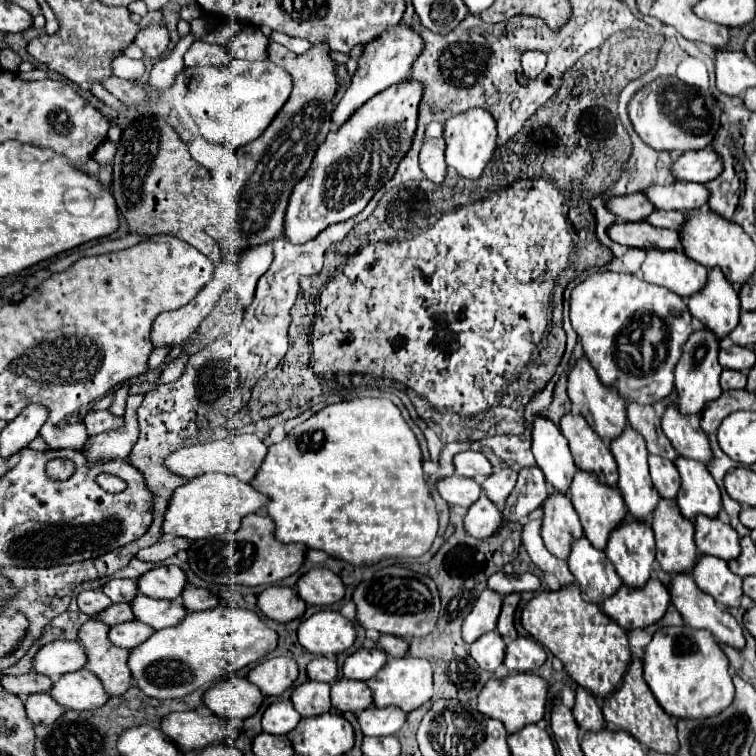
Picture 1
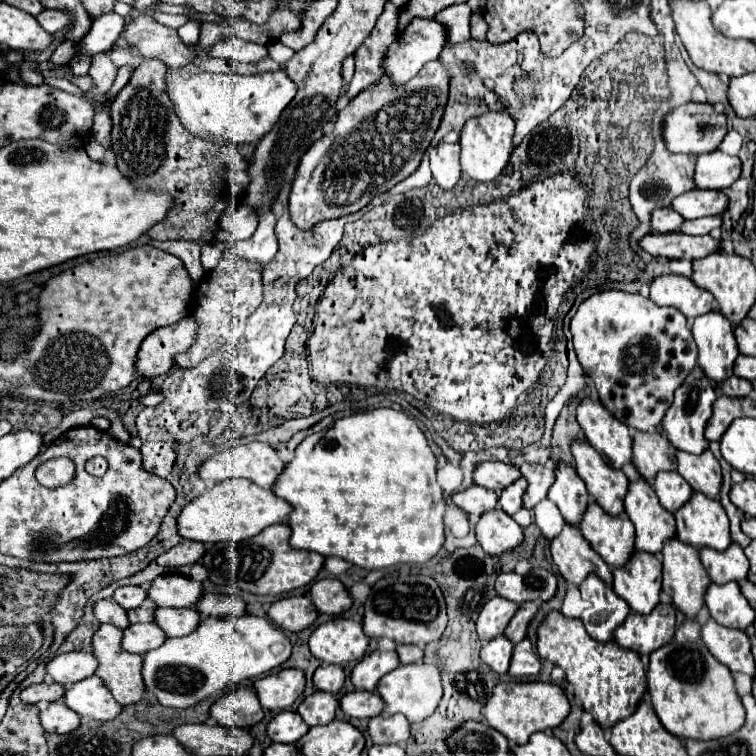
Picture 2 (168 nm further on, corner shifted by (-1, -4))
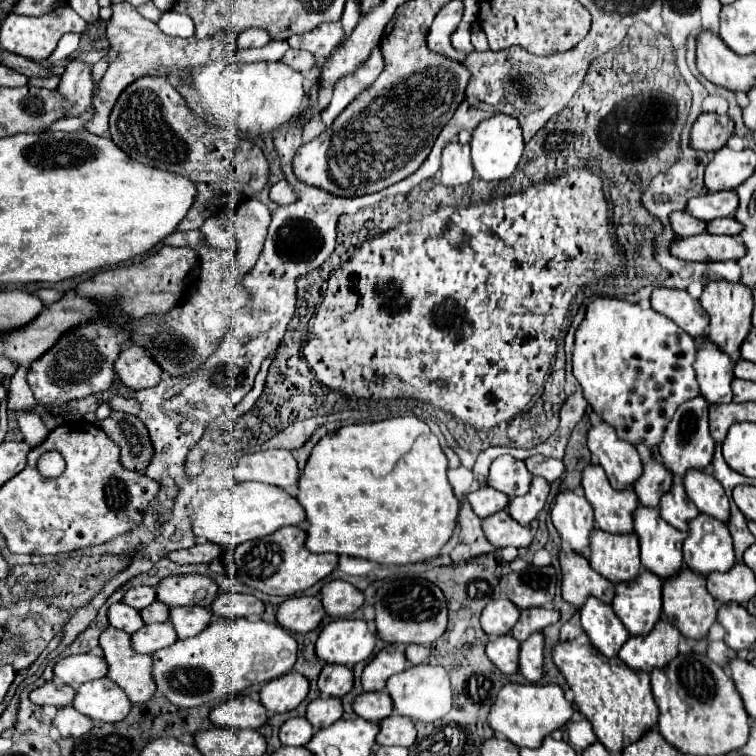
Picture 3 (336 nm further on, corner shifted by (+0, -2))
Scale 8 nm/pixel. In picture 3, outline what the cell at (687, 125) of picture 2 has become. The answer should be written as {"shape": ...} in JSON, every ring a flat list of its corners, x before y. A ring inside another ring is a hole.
{"shape":[[702,114,690,132,690,144,696,146,696,150,716,152,722,146,726,146,732,134,734,134,734,122,730,120,730,116]]}

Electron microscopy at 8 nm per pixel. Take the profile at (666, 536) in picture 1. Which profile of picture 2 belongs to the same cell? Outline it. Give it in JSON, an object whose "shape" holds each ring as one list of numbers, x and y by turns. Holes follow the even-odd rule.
{"shape":[[673,538,661,550,661,558,663,590,671,596,673,606,677,606,685,616,695,618,705,604,703,594,711,582,699,560,697,548,689,548]]}

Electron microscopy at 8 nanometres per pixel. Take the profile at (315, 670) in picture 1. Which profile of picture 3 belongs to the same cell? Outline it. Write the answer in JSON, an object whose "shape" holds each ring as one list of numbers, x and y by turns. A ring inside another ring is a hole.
{"shape":[[326,664,318,678,318,688,324,696,342,698,354,688,354,674,350,668,340,664]]}

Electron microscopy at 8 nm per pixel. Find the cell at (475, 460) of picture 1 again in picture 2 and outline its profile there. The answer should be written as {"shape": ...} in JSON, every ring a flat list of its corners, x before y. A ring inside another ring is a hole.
{"shape":[[481,462,473,470,473,482,477,486,485,486,495,492,507,488,517,478,521,478,519,468,515,468,513,464,503,464,503,462]]}

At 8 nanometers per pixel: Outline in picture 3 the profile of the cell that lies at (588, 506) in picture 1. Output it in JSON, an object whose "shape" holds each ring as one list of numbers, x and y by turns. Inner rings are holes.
{"shape":[[594,530,590,536,590,564,612,584,630,582,640,574,640,546,636,534,608,534]]}

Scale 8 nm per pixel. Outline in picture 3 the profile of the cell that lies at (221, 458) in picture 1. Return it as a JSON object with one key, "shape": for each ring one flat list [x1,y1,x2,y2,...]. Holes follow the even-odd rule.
{"shape":[[262,450,240,458,234,468,238,482,264,482,278,488,298,484,300,470,292,452,288,450]]}

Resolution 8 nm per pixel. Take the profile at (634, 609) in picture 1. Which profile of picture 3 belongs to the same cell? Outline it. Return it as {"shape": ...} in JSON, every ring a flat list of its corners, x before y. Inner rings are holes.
{"shape":[[660,620,646,638,628,638,618,658,628,668,650,674,656,668,668,666,668,662,676,658,678,642,680,632,672,624]]}

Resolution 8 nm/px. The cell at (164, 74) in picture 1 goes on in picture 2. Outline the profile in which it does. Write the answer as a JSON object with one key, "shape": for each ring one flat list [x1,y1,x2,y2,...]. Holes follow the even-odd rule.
{"shape":[[189,20,185,26,179,28,179,36,181,36,181,40,183,40,185,44,195,46,197,40,199,40,199,24,193,22,193,20]]}

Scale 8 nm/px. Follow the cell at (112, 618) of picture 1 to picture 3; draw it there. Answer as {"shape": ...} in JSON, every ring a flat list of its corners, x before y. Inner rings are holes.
{"shape":[[156,600,156,602,150,604,148,608,140,610,140,614,142,614,142,618,144,618,146,624,152,624,152,622,166,622,166,620,168,620,168,614,170,614,170,608]]}

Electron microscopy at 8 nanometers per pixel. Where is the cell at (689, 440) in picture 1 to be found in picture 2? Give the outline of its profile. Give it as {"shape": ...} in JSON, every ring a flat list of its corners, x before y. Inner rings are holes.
{"shape":[[675,452,679,468,677,472,691,484,693,490,707,494,709,498,719,496,721,488,721,466,713,452,701,452,701,456,693,456,689,452]]}

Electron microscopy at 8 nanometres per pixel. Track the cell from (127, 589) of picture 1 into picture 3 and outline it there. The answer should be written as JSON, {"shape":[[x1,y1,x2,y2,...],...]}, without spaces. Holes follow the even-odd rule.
{"shape":[[136,586,130,588,124,596,124,602,136,610,144,610,146,606,150,606,156,600,156,588,150,586]]}

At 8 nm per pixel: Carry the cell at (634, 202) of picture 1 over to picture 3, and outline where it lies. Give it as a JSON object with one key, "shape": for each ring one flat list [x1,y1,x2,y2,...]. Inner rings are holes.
{"shape":[[674,212,674,214,670,216,670,226,674,228,674,232,676,232,680,238,696,236,696,234,706,232,706,222,690,216,688,212]]}

